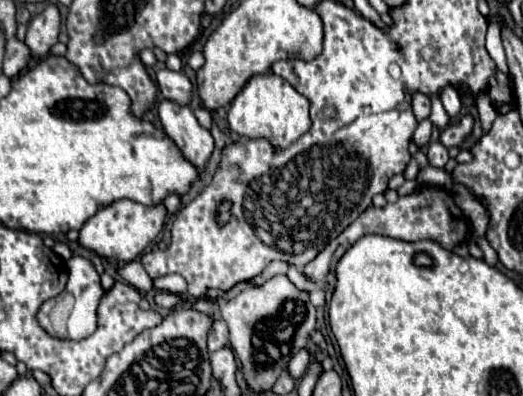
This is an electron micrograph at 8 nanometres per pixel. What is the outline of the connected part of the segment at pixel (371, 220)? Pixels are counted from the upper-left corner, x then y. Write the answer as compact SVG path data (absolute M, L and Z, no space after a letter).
M422 187L412 195L400 197L396 203L388 203L386 207L380 207L380 209L368 207L350 227L346 227L346 231L342 231L342 235L338 235L338 239L330 241L318 253L318 257L304 267L302 271L304 277L320 285L328 283L334 277L334 267L338 259L342 259L348 247L352 247L362 235L370 235L370 233L380 233L380 235L400 239L400 241L410 241L410 243L430 239L450 251L454 249L456 243L464 241L464 219L462 219L462 211L454 205L452 197L446 191L434 189L434 187Z

